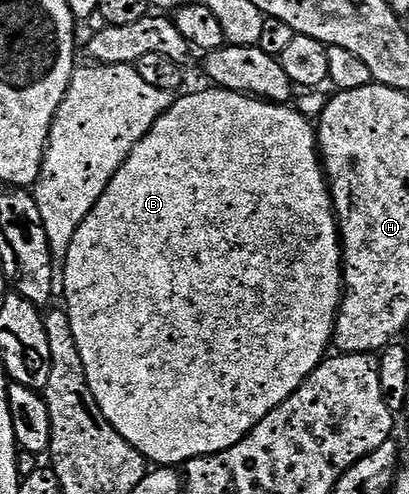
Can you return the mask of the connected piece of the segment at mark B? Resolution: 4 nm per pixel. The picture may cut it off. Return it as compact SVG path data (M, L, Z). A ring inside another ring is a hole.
M208 87L200 93L187 93L184 97L176 96L175 102L164 108L162 115L153 123L153 127L137 143L137 147L125 159L125 163L113 175L109 187L97 199L93 211L77 227L77 235L73 235L73 243L69 243L69 251L61 265L61 293L67 300L65 312L69 319L69 327L73 329L73 343L77 345L77 355L81 357L83 374L87 380L89 391L101 411L101 415L111 426L118 431L121 439L139 452L142 457L155 467L183 467L188 461L198 457L214 457L220 453L226 453L233 446L243 441L242 437L252 428L258 426L259 421L272 413L285 399L289 399L299 388L301 383L317 368L328 356L327 351L333 341L335 330L335 314L339 311L339 303L343 295L343 251L339 239L339 223L335 220L335 207L331 204L331 190L327 188L327 179L323 176L323 167L319 160L319 147L317 144L317 129L298 113L286 104L270 104L264 100L256 100L252 96L244 96L242 93L233 93L229 90L218 87Z

